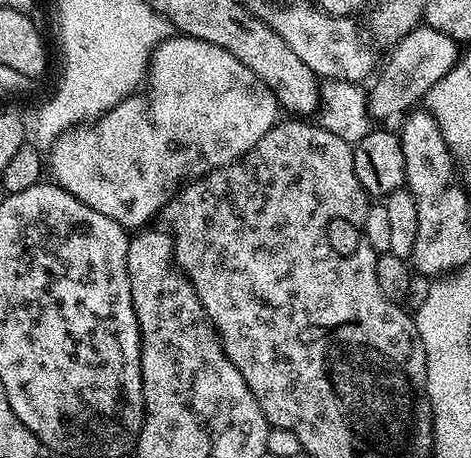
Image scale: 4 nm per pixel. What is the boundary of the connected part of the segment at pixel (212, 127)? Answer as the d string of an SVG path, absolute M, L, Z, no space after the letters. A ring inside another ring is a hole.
M170 36L165 42L160 43L152 54L152 60L148 63L146 89L143 92L131 94L128 98L123 98L116 107L107 110L104 115L95 119L91 124L74 126L60 135L55 142L51 143L52 155L47 155L46 162L50 167L50 174L52 170L51 177L56 185L73 194L78 200L82 200L82 204L94 208L94 212L102 212L102 216L110 216L110 220L114 220L125 228L144 228L151 223L148 221L155 214L157 217L163 211L166 203L175 196L181 186L191 182L193 178L201 178L202 175L208 174L212 170L229 166L230 163L238 161L243 154L250 152L250 148L254 148L258 144L258 140L262 140L262 136L266 136L266 132L270 132L270 128L276 125L281 114L282 107L276 101L274 92L270 92L270 88L266 88L266 84L262 84L262 80L258 80L258 76L254 76L254 72L250 68L246 68L246 64L242 64L242 60L238 60L238 56L230 56L230 52L226 48L218 48L214 44L208 44L206 40Z

